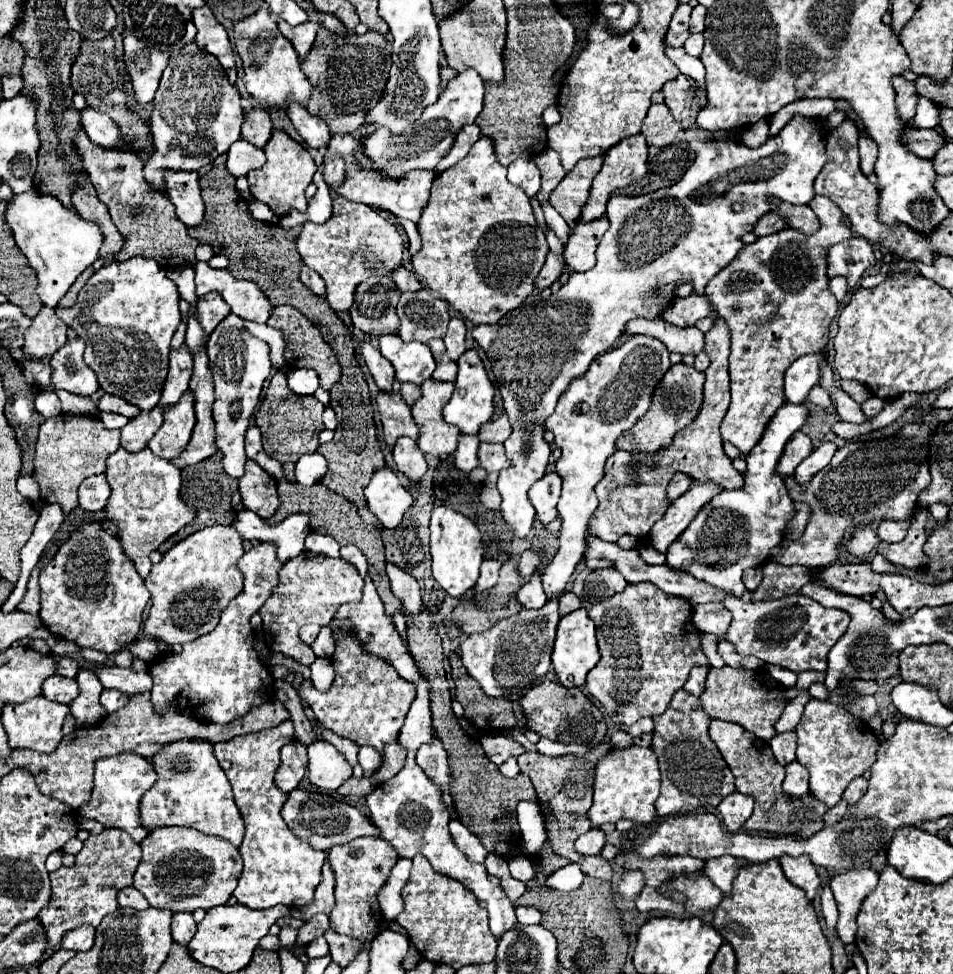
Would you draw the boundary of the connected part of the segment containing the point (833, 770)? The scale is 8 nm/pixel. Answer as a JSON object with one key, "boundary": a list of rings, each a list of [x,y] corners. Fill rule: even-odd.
{"boundary":[[[811,698],[805,706],[803,718],[797,726],[797,762],[803,764],[811,778],[809,778],[809,786],[811,786],[811,794],[827,804],[829,808],[833,808],[839,800],[841,794],[845,792],[847,784],[853,778],[863,776],[873,762],[877,760],[877,738],[875,732],[867,726],[861,726],[857,722],[857,718],[853,714],[849,714],[843,706],[839,704],[831,704],[831,702],[821,702]]]}

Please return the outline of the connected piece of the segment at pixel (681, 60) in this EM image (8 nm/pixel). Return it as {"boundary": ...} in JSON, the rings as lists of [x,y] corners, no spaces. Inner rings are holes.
{"boundary":[[[663,42],[665,48],[665,56],[679,68],[681,74],[689,76],[695,80],[695,100],[697,104],[705,104],[705,66],[699,58],[689,56],[683,48],[671,48],[667,42]]]}

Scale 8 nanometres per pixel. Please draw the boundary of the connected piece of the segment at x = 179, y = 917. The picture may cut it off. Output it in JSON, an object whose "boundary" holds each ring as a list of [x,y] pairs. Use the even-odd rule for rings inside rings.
{"boundary":[[[177,912],[173,914],[173,922],[171,922],[171,932],[173,932],[173,940],[181,946],[187,946],[189,940],[193,938],[195,934],[195,920],[193,920],[193,914],[189,912]]]}

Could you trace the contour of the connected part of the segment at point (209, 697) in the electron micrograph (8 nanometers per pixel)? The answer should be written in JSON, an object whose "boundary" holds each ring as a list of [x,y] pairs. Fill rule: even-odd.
{"boundary":[[[271,542],[255,544],[237,560],[237,568],[245,576],[245,586],[233,604],[225,608],[217,628],[207,636],[185,644],[181,654],[161,656],[151,664],[151,702],[159,712],[163,712],[165,706],[179,706],[179,712],[185,716],[195,716],[197,720],[215,724],[229,724],[249,712],[253,704],[257,706],[273,698],[273,678],[253,652],[253,630],[249,618],[271,596],[277,586],[277,572],[281,566],[277,546]],[[261,676],[265,676],[265,684]]]}

